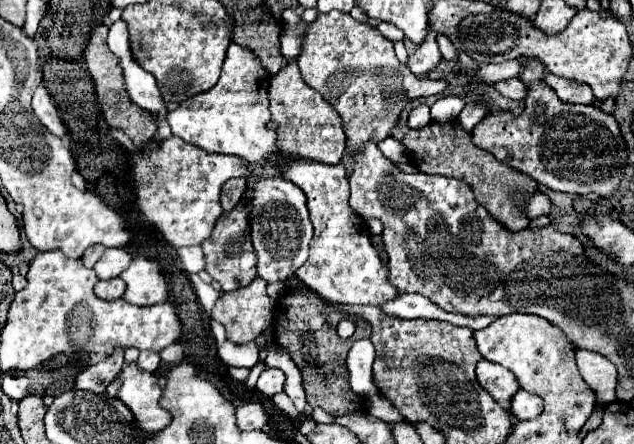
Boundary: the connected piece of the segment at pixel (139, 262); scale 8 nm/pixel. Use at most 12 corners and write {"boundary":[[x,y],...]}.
{"boundary":[[133,255],[121,273],[123,299],[133,305],[169,301],[159,265]]}

